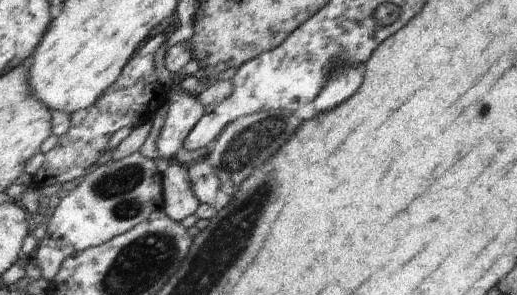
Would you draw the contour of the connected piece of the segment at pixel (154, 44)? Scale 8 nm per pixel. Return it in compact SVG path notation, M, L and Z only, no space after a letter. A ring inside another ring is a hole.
M158 33L131 58L118 80L89 109L71 114L69 130L58 137L56 146L44 155L42 166L33 175L33 184L38 190L53 190L70 180L82 178L98 157L108 150L110 139L124 126L136 128L146 124L154 113L169 100L171 87L160 83L154 58L158 48L170 34Z

